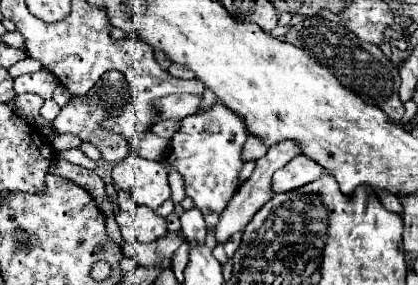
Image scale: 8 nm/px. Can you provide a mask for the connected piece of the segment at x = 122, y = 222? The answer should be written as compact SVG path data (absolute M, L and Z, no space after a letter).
M137 205L133 211L119 211L115 221L125 241L151 243L167 233L167 221L145 205Z

